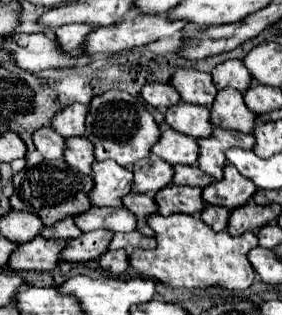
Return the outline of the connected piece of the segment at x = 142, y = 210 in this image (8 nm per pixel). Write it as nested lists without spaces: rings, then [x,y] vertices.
[[[128,193],[122,197],[122,205],[132,211],[136,215],[136,231],[146,235],[146,237],[154,237],[154,231],[146,225],[146,217],[156,213],[156,203],[150,195],[140,195],[140,193]]]

